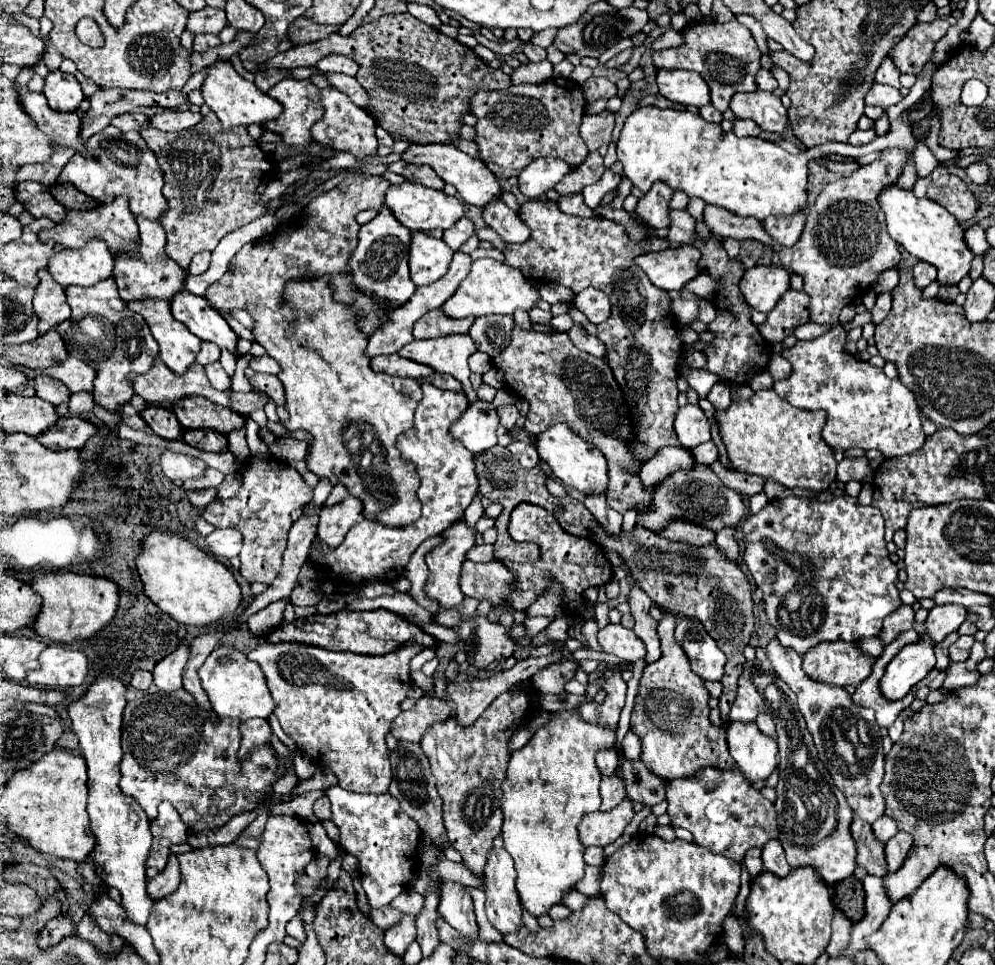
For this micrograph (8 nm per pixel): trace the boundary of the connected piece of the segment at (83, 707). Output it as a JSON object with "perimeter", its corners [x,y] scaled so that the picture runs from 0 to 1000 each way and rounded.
{"perimeter":[[[102,697],[89,710],[87,718],[77,726],[69,728],[71,758],[79,764],[81,782],[89,799],[89,847],[91,861],[95,865],[93,892],[97,894],[97,905],[108,919],[118,919],[124,927],[122,938],[126,940],[132,954],[146,959],[154,934],[146,923],[146,892],[152,880],[152,861],[146,840],[130,828],[120,816],[120,791],[122,791],[122,741],[126,733],[126,710],[112,697]]]}

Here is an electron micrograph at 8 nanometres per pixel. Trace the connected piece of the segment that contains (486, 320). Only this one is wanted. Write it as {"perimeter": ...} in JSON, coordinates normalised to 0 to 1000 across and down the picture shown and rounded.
{"perimeter":[[[491,326],[491,328],[479,328],[473,337],[473,351],[477,353],[479,362],[489,366],[491,370],[497,370],[514,355],[514,343],[516,343],[516,328],[514,326]]]}

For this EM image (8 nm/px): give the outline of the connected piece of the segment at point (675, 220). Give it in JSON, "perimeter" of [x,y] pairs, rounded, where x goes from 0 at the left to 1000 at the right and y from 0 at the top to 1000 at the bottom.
{"perimeter":[[[674,219],[674,235],[670,250],[674,256],[696,254],[701,250],[698,227],[690,219]]]}

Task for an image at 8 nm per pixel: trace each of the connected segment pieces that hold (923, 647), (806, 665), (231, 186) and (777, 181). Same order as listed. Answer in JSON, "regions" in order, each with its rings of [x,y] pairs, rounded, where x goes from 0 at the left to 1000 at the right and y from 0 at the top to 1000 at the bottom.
{"regions":[[[[930,654],[922,666],[908,670],[908,675],[899,679],[885,704],[885,716],[891,724],[902,726],[910,722],[920,708],[930,704],[930,699],[940,691],[938,670],[940,664]]],[[[823,666],[813,677],[807,679],[807,695],[827,708],[837,708],[843,712],[861,712],[871,699],[879,681],[867,677],[861,666]]],[[[214,117],[188,136],[162,136],[162,144],[160,156],[152,154],[166,181],[164,202],[170,208],[168,223],[160,231],[168,241],[168,266],[188,279],[196,262],[214,260],[228,241],[266,221],[266,212],[258,208],[274,185],[276,171],[266,163],[246,132],[228,136]]],[[[662,111],[638,113],[624,136],[620,146],[620,163],[626,171],[626,181],[634,185],[638,194],[646,200],[654,196],[658,188],[670,190],[674,196],[690,200],[690,204],[705,204],[713,212],[727,215],[741,223],[757,223],[767,229],[773,223],[795,223],[801,217],[811,215],[811,163],[807,159],[795,161],[775,146],[763,142],[741,142],[737,136],[733,140],[725,130],[711,127],[698,117]]]]}

